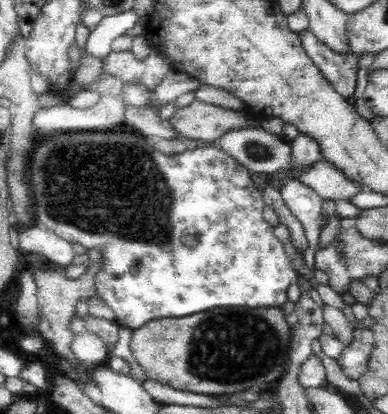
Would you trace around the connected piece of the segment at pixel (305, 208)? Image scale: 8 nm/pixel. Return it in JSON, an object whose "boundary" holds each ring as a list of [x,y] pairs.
{"boundary":[[[298,179],[289,180],[280,192],[285,200],[285,203],[292,211],[292,214],[303,224],[304,232],[307,236],[310,248],[317,250],[320,233],[317,221],[322,215],[322,203],[324,199],[321,199],[320,194],[317,193],[312,187],[309,187],[305,182],[299,181]]]}

